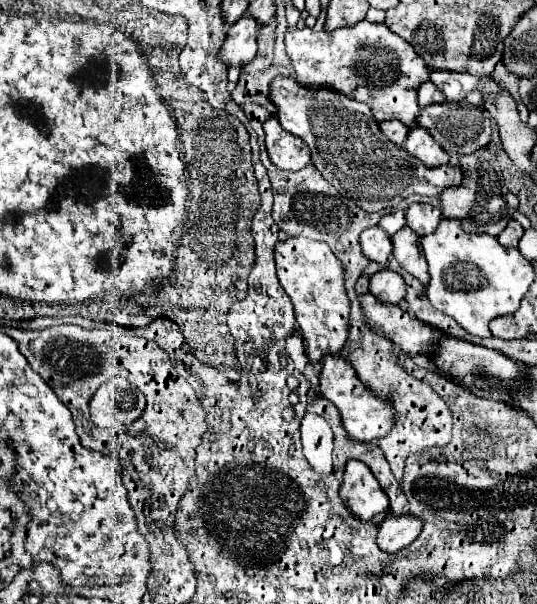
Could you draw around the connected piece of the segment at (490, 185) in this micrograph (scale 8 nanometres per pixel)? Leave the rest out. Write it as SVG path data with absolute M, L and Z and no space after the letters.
M481 148L469 156L459 156L459 166L465 174L463 182L461 186L447 188L441 194L441 216L447 220L459 220L465 232L485 232L497 236L511 220L511 212L517 210L517 196L503 184L501 168L487 148Z

